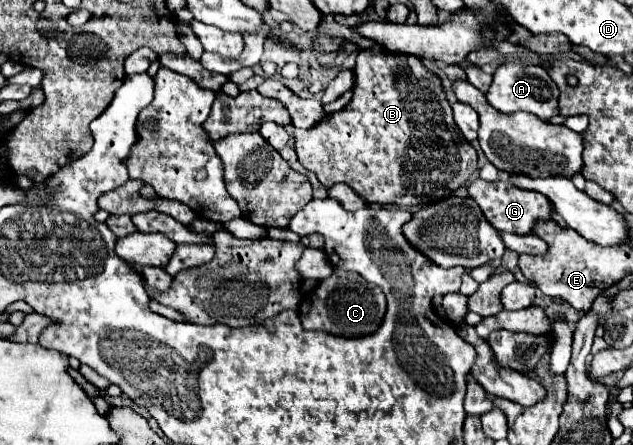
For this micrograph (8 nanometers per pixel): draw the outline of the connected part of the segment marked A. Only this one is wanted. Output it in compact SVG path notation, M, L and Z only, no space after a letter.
M504 62L496 68L492 74L492 84L486 92L486 100L492 108L504 114L512 112L530 112L538 116L540 120L548 120L558 114L558 86L552 82L548 72L540 64L530 64L530 62Z

